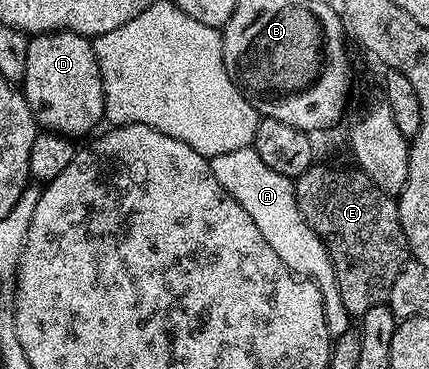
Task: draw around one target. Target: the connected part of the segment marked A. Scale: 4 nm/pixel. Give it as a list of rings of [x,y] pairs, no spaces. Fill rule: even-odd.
[[[251,147],[240,151],[228,151],[228,155],[213,155],[209,158],[212,175],[218,182],[252,215],[252,223],[256,223],[260,235],[268,239],[272,251],[280,255],[280,263],[287,265],[295,275],[310,281],[320,291],[324,299],[324,319],[328,323],[331,338],[344,335],[344,331],[352,328],[350,312],[344,307],[344,299],[340,299],[340,287],[336,283],[336,271],[332,267],[332,259],[324,247],[324,243],[308,227],[304,215],[298,206],[294,194],[294,181],[284,175],[272,171],[272,167],[264,164],[264,159],[256,155]]]

